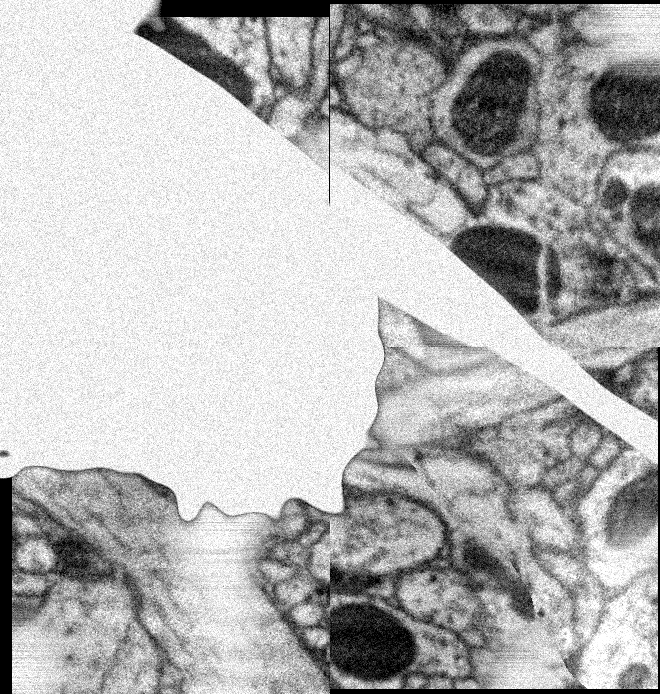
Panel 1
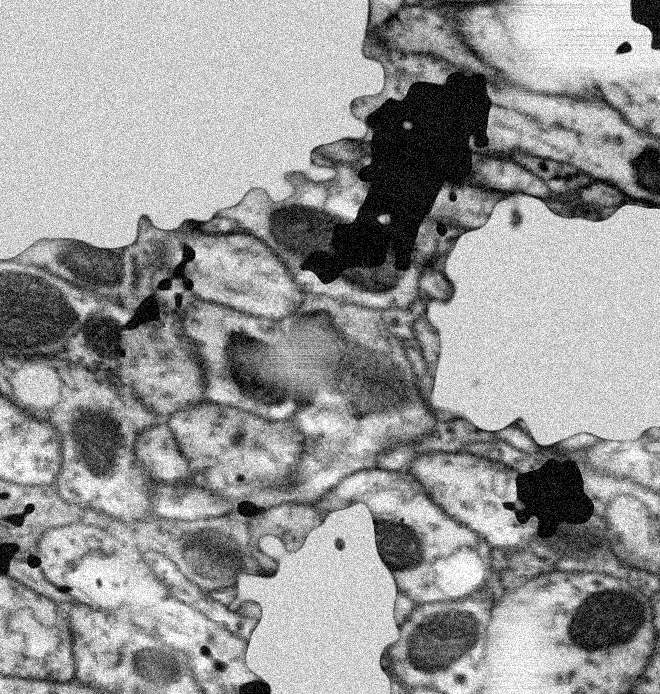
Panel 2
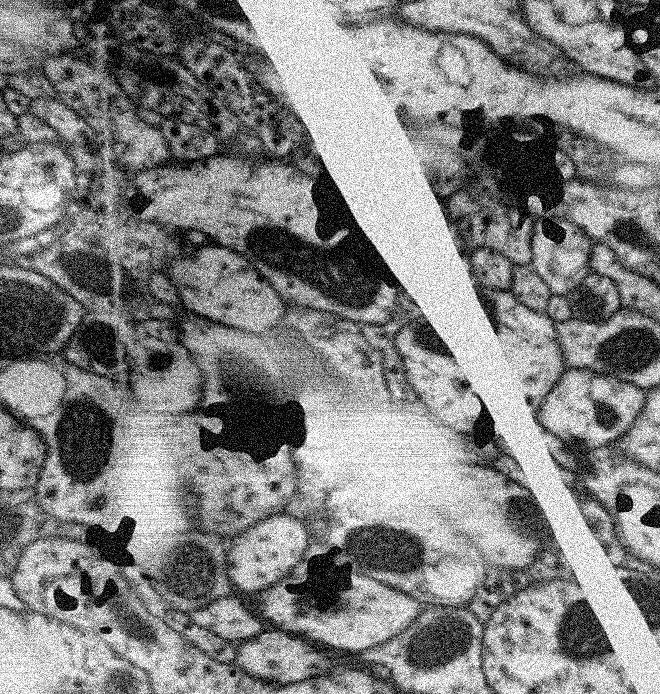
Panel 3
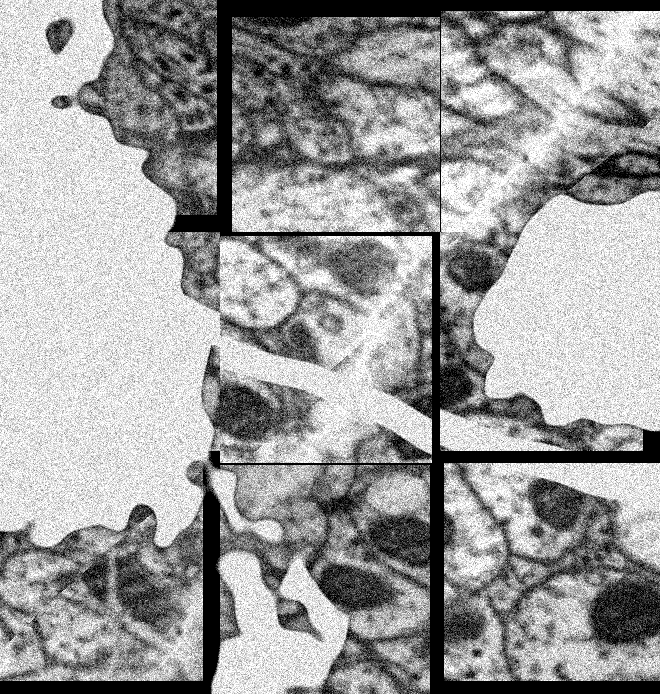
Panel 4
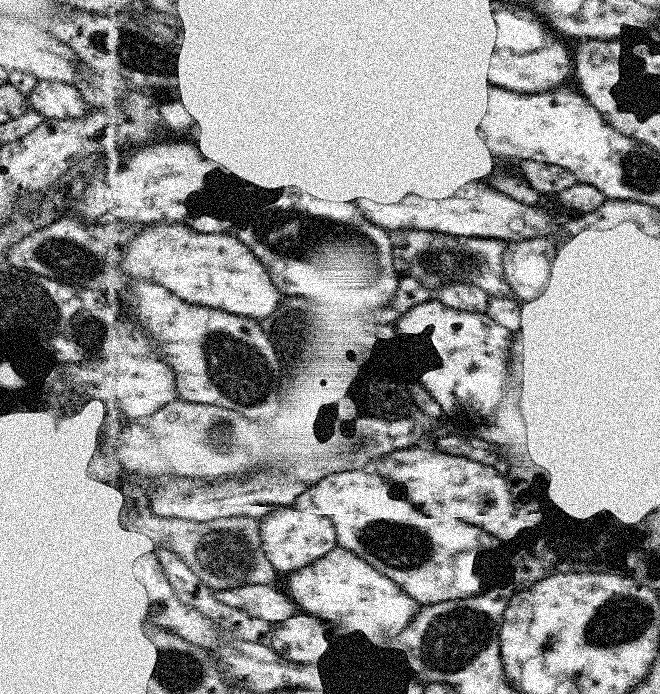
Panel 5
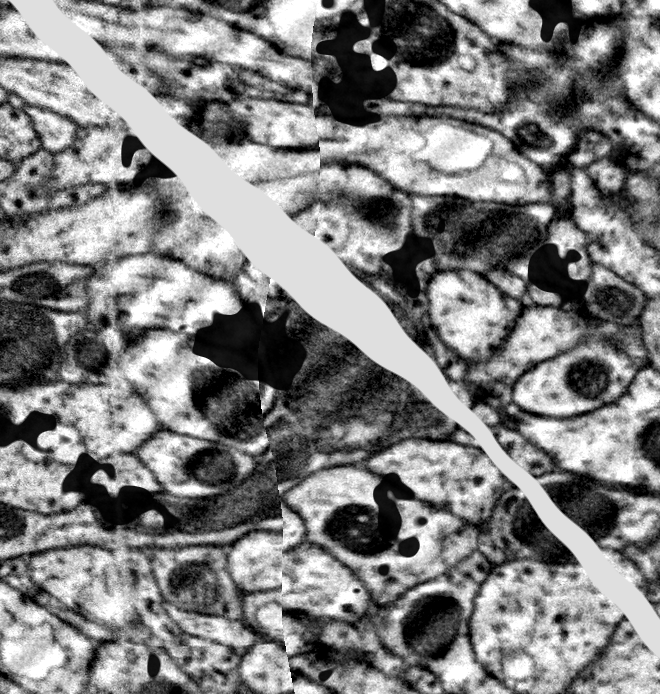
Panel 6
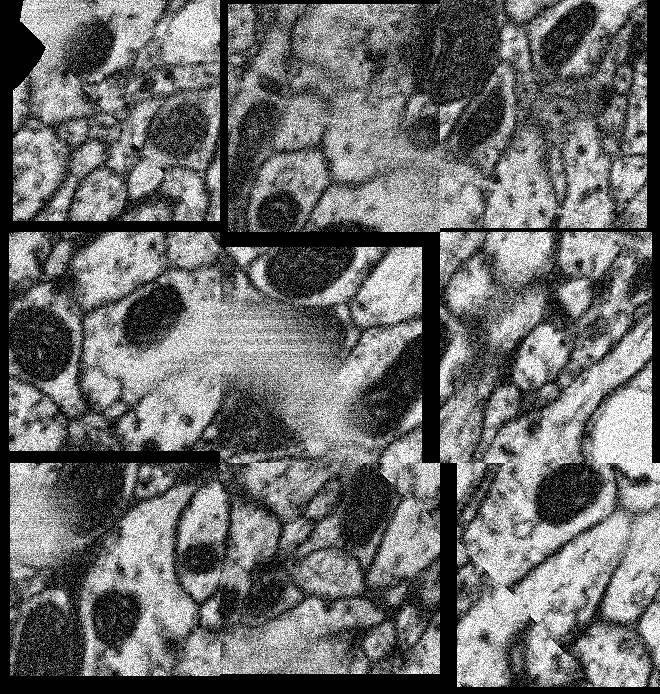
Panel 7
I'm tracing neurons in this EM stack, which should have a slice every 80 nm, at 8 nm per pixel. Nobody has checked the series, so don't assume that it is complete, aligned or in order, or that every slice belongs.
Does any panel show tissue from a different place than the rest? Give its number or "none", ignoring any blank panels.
1

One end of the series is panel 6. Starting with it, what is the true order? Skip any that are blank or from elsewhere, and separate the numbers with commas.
6, 7, 5, 2, 3, 4

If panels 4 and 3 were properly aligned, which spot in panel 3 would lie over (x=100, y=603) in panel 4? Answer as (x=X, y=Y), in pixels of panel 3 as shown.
(x=87, y=620)

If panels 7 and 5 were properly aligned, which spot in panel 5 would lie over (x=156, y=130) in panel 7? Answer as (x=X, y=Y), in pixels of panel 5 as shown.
(x=232, y=580)

